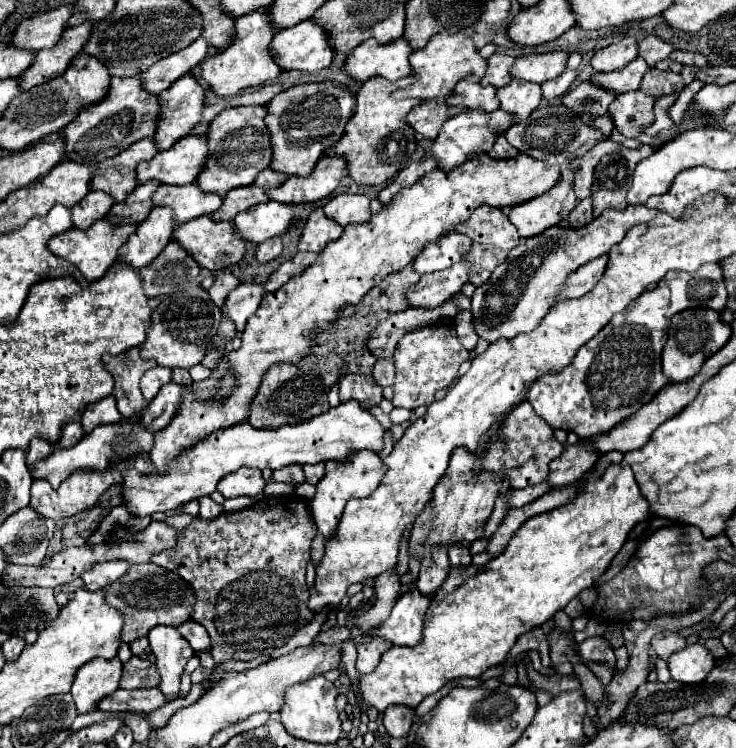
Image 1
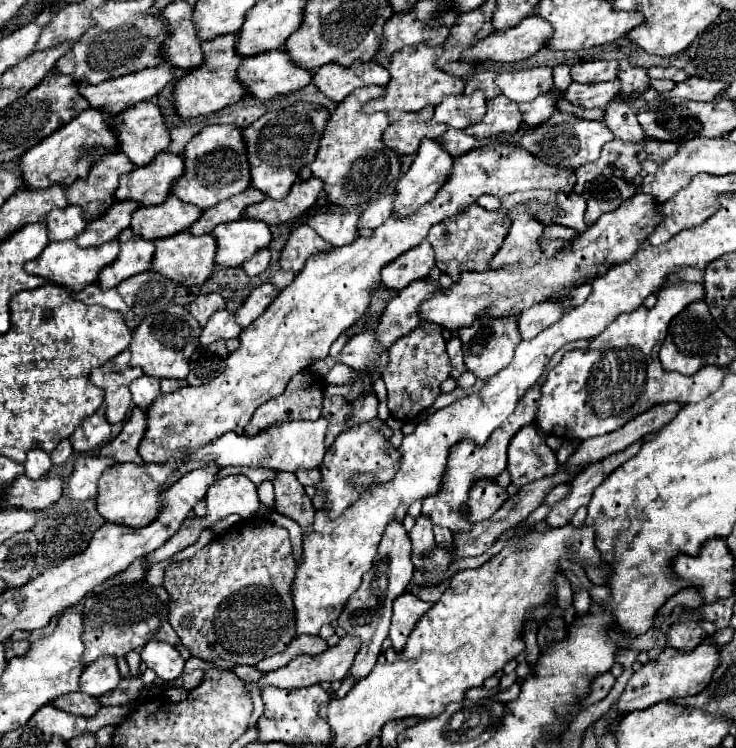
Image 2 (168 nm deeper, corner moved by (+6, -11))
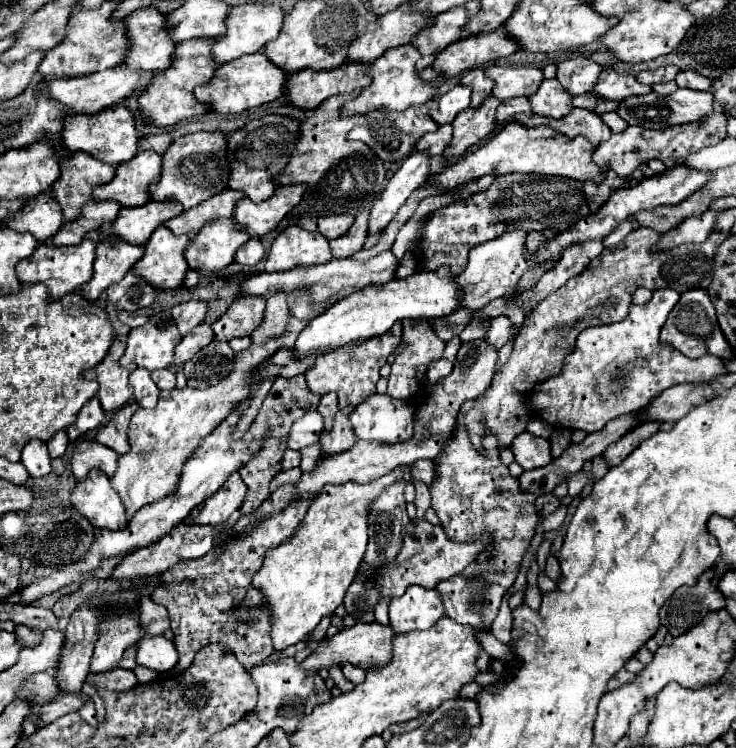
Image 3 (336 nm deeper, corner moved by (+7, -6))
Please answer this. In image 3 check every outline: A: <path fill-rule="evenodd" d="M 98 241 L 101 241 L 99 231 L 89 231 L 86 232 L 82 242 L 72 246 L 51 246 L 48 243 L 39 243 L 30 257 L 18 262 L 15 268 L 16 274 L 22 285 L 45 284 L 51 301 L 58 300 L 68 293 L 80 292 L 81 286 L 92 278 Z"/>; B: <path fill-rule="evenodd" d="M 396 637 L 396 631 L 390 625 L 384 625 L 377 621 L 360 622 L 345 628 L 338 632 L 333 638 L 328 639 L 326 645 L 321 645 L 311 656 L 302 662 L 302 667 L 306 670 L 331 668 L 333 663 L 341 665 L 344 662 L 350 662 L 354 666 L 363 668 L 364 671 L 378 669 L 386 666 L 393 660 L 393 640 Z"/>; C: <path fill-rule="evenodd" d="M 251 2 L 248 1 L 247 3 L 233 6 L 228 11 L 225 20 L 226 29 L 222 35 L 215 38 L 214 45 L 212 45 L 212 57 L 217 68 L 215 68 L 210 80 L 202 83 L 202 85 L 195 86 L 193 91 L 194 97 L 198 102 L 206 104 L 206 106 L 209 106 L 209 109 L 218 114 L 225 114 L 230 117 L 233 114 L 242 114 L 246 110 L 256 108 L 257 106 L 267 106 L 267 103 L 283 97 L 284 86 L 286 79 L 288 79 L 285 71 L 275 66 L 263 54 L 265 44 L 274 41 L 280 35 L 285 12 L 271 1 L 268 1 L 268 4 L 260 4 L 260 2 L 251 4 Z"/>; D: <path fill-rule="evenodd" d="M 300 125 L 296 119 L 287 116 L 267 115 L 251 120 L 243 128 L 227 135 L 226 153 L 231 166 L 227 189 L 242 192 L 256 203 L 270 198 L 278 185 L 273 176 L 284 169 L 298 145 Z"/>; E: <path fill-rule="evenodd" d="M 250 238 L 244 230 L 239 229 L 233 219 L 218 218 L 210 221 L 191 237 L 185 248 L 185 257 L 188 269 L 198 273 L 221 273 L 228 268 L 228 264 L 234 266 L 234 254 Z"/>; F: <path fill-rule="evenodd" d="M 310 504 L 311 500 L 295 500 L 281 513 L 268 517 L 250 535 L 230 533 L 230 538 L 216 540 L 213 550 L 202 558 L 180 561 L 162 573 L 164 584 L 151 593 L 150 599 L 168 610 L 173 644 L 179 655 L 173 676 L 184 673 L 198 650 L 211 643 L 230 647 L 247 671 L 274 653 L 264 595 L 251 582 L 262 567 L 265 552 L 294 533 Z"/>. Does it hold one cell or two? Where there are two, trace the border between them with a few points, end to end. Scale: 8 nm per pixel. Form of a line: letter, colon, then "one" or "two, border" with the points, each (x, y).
A: one
B: one
C: two, border (262, 51), (241, 55), (232, 61), (217, 65)
D: one
E: one
F: one

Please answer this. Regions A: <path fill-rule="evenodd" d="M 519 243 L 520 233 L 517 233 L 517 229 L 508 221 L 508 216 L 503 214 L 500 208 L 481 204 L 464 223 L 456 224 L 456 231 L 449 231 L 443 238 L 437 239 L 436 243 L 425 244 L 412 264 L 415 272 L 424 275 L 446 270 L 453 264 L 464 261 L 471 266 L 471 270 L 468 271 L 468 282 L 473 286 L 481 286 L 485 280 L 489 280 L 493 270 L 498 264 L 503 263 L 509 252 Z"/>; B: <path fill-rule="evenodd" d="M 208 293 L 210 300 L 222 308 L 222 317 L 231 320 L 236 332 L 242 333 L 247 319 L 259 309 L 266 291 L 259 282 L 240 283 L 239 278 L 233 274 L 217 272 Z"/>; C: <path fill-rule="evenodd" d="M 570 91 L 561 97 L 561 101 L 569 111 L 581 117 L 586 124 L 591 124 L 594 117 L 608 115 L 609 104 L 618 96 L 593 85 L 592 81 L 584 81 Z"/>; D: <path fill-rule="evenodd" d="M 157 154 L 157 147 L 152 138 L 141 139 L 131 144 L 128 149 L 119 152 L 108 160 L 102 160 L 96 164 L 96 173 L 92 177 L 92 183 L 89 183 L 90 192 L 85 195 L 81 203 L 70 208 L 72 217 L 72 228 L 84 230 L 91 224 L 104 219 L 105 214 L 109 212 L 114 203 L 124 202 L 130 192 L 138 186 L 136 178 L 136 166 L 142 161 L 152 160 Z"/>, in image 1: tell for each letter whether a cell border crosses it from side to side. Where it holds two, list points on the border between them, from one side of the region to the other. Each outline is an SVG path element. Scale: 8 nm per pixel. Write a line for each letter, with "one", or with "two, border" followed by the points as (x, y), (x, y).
A: two, border (455, 231), (462, 233), (469, 239), (469, 249), (463, 255), (463, 260)
B: two, border (240, 283), (224, 298), (222, 307)
C: one
D: two, border (90, 190), (104, 191), (114, 202)

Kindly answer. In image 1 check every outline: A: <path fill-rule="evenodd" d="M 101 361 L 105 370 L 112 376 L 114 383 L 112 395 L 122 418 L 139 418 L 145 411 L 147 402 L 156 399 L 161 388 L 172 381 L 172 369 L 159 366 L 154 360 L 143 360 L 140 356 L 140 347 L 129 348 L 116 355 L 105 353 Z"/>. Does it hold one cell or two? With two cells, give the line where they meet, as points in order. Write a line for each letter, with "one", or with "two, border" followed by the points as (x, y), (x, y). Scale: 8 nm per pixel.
A: two, border (157, 365), (151, 367), (139, 380), (140, 392), (147, 401)

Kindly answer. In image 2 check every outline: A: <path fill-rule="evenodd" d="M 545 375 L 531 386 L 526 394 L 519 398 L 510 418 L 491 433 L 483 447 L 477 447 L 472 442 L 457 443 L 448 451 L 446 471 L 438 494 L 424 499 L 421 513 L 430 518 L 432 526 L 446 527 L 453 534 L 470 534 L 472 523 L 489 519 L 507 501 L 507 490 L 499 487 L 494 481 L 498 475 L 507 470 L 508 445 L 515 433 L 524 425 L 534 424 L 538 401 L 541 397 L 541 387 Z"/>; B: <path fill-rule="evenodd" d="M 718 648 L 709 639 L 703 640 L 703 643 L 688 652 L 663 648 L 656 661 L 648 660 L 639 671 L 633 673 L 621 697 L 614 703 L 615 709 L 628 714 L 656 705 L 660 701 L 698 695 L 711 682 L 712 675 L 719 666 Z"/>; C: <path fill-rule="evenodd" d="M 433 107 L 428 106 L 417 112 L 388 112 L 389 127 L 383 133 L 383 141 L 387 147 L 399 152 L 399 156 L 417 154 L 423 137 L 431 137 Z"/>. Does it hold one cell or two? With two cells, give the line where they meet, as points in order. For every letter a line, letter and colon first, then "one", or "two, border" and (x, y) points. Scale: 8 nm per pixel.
A: two, border (494, 481), (480, 480), (470, 490), (466, 506), (469, 512), (469, 519), (472, 522)
B: one
C: one

